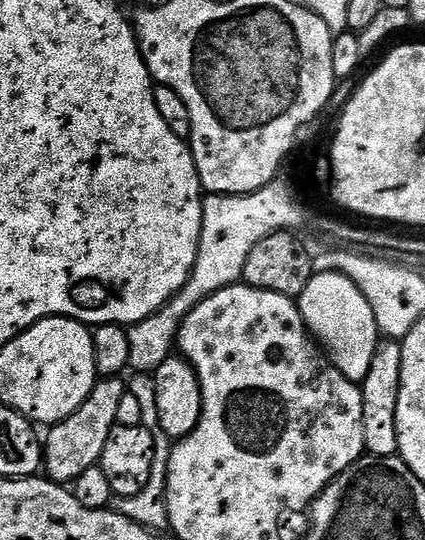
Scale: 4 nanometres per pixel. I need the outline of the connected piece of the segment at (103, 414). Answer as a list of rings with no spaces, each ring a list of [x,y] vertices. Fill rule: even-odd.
[[[123,377],[106,378],[97,381],[95,388],[90,392],[90,396],[84,401],[75,412],[66,420],[56,423],[47,431],[42,442],[42,470],[51,481],[61,484],[71,484],[76,481],[86,468],[97,465],[102,456],[102,448],[106,448],[106,440],[110,440],[110,432],[116,424],[118,416],[118,404],[122,401],[122,396],[126,393],[126,382]]]

